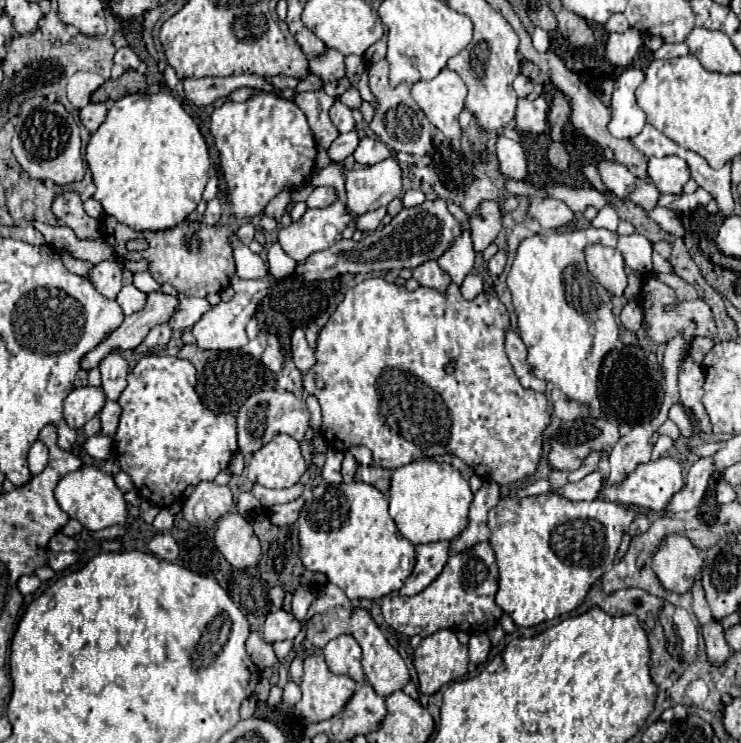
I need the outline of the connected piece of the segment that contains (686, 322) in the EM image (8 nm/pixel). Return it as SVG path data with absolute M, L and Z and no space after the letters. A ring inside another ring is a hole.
M644 274L642 280L642 294L640 294L640 304L644 310L644 320L648 326L648 336L660 344L660 342L668 342L670 338L674 338L674 334L678 330L684 332L684 338L690 342L696 336L716 336L716 324L712 318L712 312L708 308L708 304L704 300L678 300L676 292L662 284L654 274ZM672 304L672 310L666 310L666 306Z

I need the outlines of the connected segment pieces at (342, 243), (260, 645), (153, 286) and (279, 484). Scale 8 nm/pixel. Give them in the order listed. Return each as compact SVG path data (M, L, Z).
M426 200L420 206L402 208L388 226L370 232L360 242L342 238L332 248L312 254L304 264L296 266L296 272L304 276L304 280L328 280L342 274L416 268L428 260L436 260L438 256L442 256L452 240L460 235L462 228L464 226L448 212L446 200Z
M256 632L250 634L250 638L246 642L246 650L248 650L248 654L250 654L250 658L256 666L278 668L278 660L276 660L276 654L274 654L272 646L268 642L264 642Z
M146 272L142 274L134 274L134 284L144 292L144 294L150 294L150 292L160 292L160 285L156 284Z
M278 434L254 452L248 464L248 480L266 488L290 488L300 480L304 470L300 444L288 434Z

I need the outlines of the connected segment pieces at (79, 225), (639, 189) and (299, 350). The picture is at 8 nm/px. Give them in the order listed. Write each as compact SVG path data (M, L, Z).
M76 192L60 194L52 204L52 212L62 224L72 228L80 240L96 240L102 236L102 228L98 228L100 220L90 218L84 212L82 200Z
M636 178L634 190L624 200L632 200L636 206L640 206L644 210L652 210L656 206L656 202L658 202L658 196L660 196L658 188L648 178L644 178L644 180Z
M296 328L296 330L292 332L292 360L294 360L294 364L296 364L296 368L298 368L300 372L306 372L306 370L312 368L314 362L316 362L314 352L312 352L312 348L308 346L302 328Z

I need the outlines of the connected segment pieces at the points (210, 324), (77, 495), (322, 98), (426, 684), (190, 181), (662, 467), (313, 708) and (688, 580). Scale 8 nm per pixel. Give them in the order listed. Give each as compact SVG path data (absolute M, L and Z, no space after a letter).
M232 276L230 286L234 288L234 298L232 298L230 302L220 302L220 304L216 304L216 306L214 306L210 312L206 312L206 314L194 324L194 328L192 328L192 334L196 336L198 348L202 348L202 350L238 350L238 348L246 346L246 344L248 344L246 324L248 324L248 320L254 316L256 304L258 304L258 302L270 292L270 288L274 286L274 284L264 286L264 282L274 282L274 280L272 280L272 276L264 276L264 278L260 278L260 280L242 280L242 278L238 278L238 276Z
M82 464L80 470L66 474L58 482L54 496L60 504L60 508L88 530L102 530L102 528L108 528L114 524L124 524L126 516L128 516L124 494L116 488L114 478L106 472L102 472L96 464Z
M318 90L318 92L303 92L302 96L296 97L294 101L304 112L316 142L324 150L328 150L330 144L340 134L328 116L328 110L332 108L334 98L330 98L324 90Z
M438 630L432 636L424 638L414 650L414 668L420 680L422 694L436 694L444 684L462 678L468 672L468 646L460 644L452 630Z
M170 92L130 94L116 100L86 146L96 194L104 214L146 232L184 222L202 200L208 182L208 146L198 124Z
M662 456L654 462L646 462L646 464L638 464L634 472L630 472L620 484L612 484L608 478L604 480L604 488L600 490L598 500L612 500L612 502L620 502L620 504L630 504L630 506L638 506L644 510L654 510L660 512L666 508L668 500L684 486L684 478L682 478L682 468L680 464L670 458L670 456Z
M312 654L304 660L304 676L300 682L300 690L302 690L302 698L294 706L294 712L304 724L314 724L314 722L322 722L322 720L328 720L334 714L338 714L344 708L344 704L350 700L350 696L354 694L356 682L348 676L332 674L328 670L324 658L318 654Z
M668 534L652 554L652 570L666 590L684 594L702 568L702 552L682 534Z

